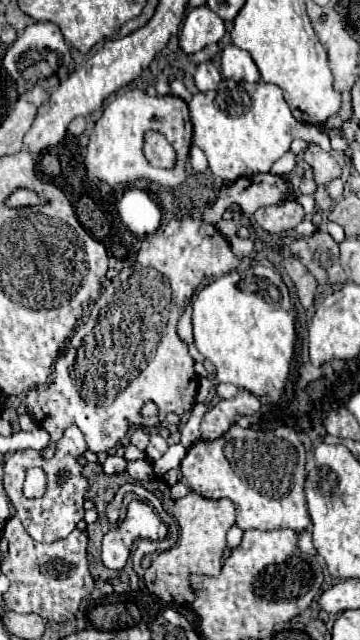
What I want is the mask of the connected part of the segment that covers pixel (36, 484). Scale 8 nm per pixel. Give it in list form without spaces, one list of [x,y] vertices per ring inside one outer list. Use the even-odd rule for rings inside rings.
[[[29,469],[27,479],[25,479],[25,487],[23,487],[23,495],[27,498],[40,498],[45,493],[45,483],[47,483],[45,471]]]

